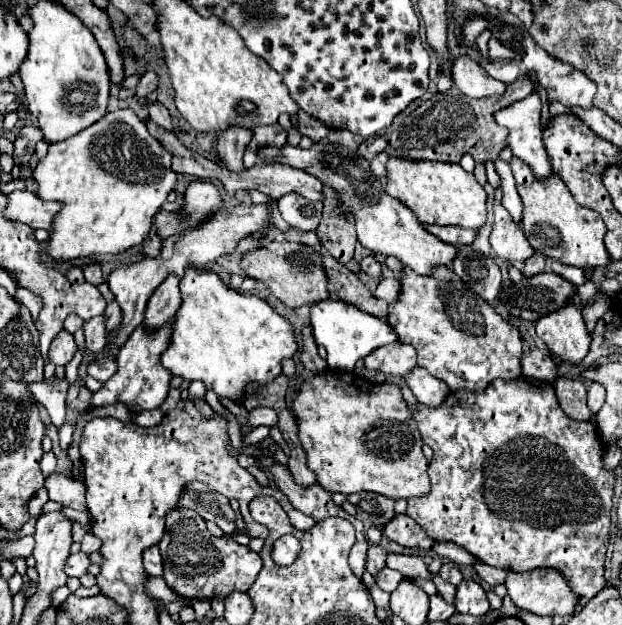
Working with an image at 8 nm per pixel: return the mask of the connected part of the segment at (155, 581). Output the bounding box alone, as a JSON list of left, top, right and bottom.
[145,576,181,604]

